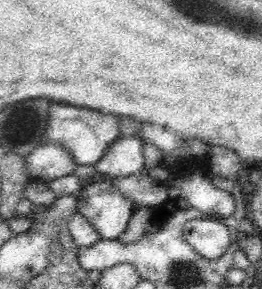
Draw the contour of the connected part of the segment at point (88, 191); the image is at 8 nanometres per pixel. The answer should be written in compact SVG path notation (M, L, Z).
M107 180L87 182L76 195L78 214L89 220L101 239L117 239L128 228L136 206Z

